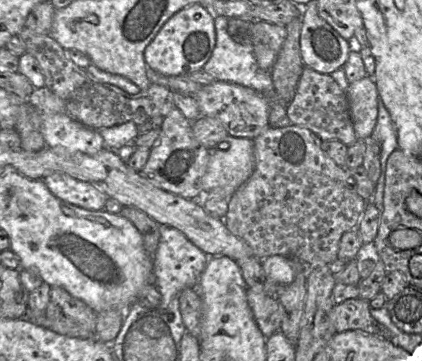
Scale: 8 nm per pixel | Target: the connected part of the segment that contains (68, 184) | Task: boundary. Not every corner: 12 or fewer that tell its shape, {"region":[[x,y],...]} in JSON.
{"region":[[65,173],[43,182],[55,197],[86,210],[105,210],[109,197]]}

